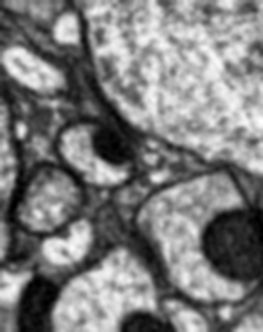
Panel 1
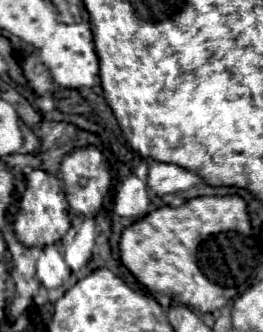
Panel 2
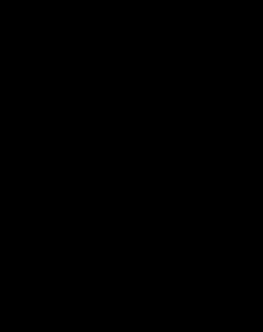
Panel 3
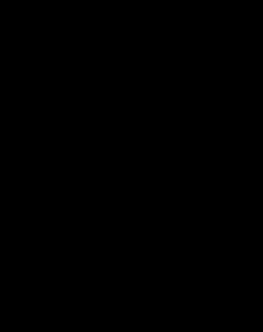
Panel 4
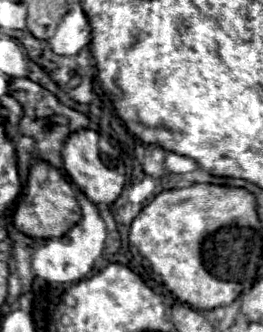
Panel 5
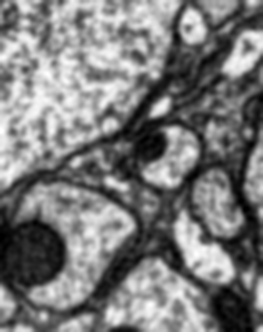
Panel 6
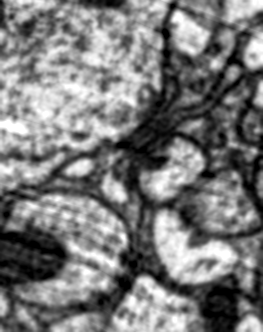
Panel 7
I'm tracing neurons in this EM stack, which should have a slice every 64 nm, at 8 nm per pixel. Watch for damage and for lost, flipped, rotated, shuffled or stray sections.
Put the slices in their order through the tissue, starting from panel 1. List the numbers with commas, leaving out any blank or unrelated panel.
1, 6, 5, 7, 2

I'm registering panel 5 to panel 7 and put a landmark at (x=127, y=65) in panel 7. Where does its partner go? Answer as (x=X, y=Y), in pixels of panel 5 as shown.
(x=134, y=65)

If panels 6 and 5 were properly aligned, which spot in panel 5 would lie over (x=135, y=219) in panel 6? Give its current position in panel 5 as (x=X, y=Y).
(x=131, y=225)

